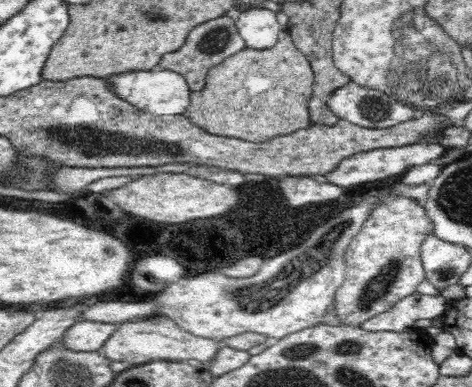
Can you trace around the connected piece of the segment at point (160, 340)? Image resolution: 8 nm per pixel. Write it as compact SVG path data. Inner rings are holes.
M163 315L139 319L135 322L120 323L118 329L100 348L105 358L123 360L129 364L144 365L151 361L188 361L199 360L207 364L221 347L222 343L208 338L198 337L179 328L169 317Z

